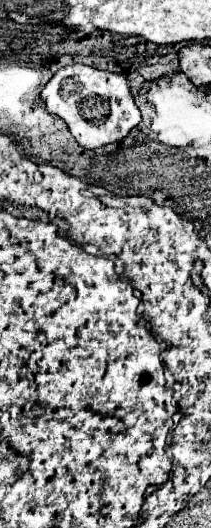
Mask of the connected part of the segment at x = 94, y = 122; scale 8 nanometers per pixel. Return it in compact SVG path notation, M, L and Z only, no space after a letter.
M80 63L68 65L46 83L40 97L50 113L66 121L70 133L84 149L118 143L140 123L140 109L136 107L128 81L122 73L100 71Z

